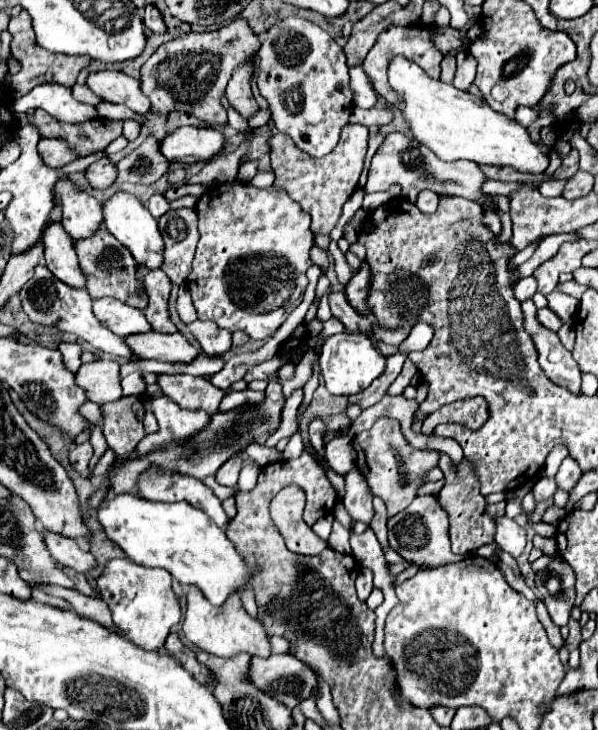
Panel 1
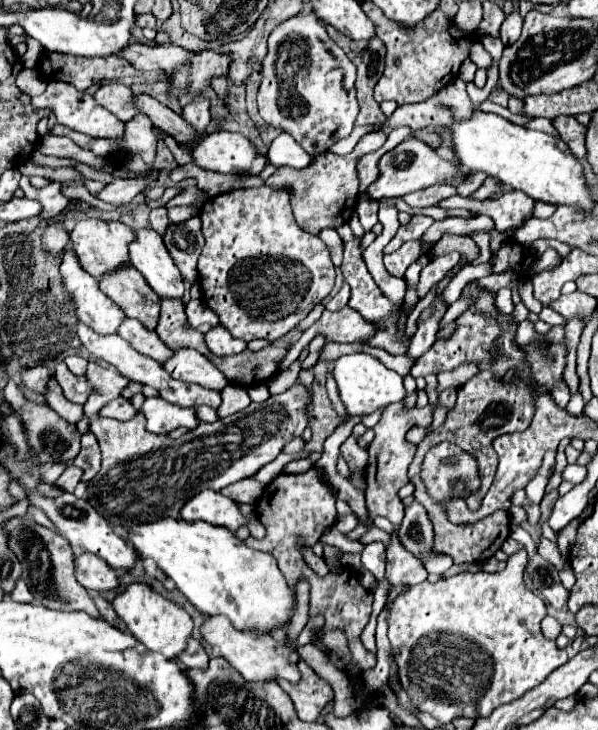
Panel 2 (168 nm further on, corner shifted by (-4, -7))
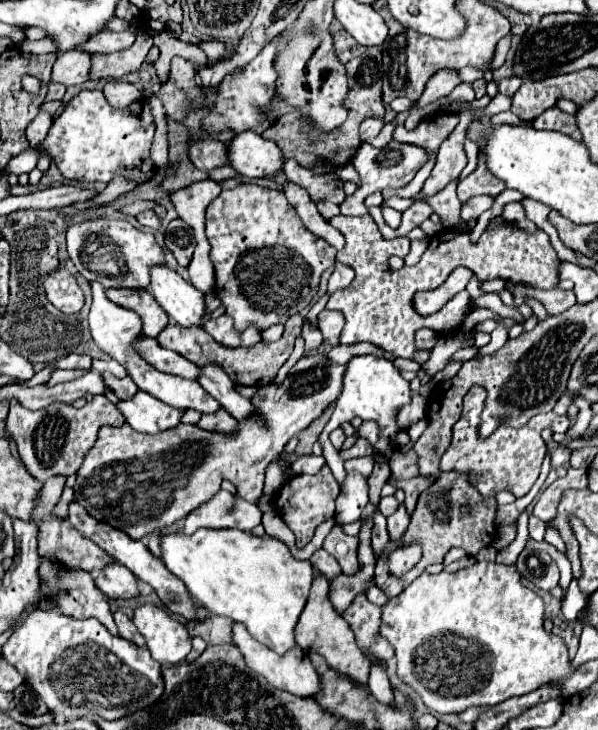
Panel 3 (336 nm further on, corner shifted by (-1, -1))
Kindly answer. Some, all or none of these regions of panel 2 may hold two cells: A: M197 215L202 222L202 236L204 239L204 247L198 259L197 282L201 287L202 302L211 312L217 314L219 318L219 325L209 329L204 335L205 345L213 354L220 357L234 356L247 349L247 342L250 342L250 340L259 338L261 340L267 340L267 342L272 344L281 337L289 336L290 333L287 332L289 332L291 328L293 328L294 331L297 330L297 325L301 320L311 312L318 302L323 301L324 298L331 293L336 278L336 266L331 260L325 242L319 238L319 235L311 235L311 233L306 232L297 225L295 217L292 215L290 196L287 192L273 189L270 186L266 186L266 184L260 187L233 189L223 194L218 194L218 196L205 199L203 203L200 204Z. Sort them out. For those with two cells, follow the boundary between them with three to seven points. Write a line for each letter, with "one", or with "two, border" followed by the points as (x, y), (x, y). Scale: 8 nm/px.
A: two, border (219, 325), (222, 325), (233, 337), (243, 339), (246, 342)

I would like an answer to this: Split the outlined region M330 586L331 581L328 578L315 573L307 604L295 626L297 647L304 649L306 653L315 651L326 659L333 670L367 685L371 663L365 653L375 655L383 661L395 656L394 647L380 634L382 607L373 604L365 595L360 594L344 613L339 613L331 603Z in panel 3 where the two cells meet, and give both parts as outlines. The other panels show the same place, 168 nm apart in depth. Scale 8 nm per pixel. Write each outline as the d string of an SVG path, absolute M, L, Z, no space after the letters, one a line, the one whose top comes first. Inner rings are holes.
M315 573L307 604L305 604L304 611L301 612L297 626L295 626L297 647L304 649L306 653L315 651L326 659L327 664L333 670L340 671L348 678L352 678L353 681L367 685L371 670L370 660L358 647L352 627L331 603L330 586L331 581L328 578Z
M363 594L357 596L350 607L341 613L344 620L352 627L356 643L363 653L387 661L395 656L395 649L380 634L381 614L382 607L368 601Z

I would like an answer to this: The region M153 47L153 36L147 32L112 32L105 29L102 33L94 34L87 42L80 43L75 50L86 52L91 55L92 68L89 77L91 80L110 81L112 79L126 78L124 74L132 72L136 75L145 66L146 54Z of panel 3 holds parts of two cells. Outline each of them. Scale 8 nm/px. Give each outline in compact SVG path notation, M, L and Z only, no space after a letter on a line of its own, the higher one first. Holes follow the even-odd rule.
M105 29L102 33L94 34L88 38L87 42L80 43L75 50L86 52L87 54L111 54L129 48L135 42L135 32L123 30L122 32L112 32Z
M137 32L135 35L135 42L132 43L132 46L120 50L118 52L112 52L111 54L91 54L92 68L89 77L91 80L101 80L101 81L110 81L112 79L121 79L126 78L124 74L132 72L136 75L139 70L145 66L146 54L153 47L153 36L147 32Z

